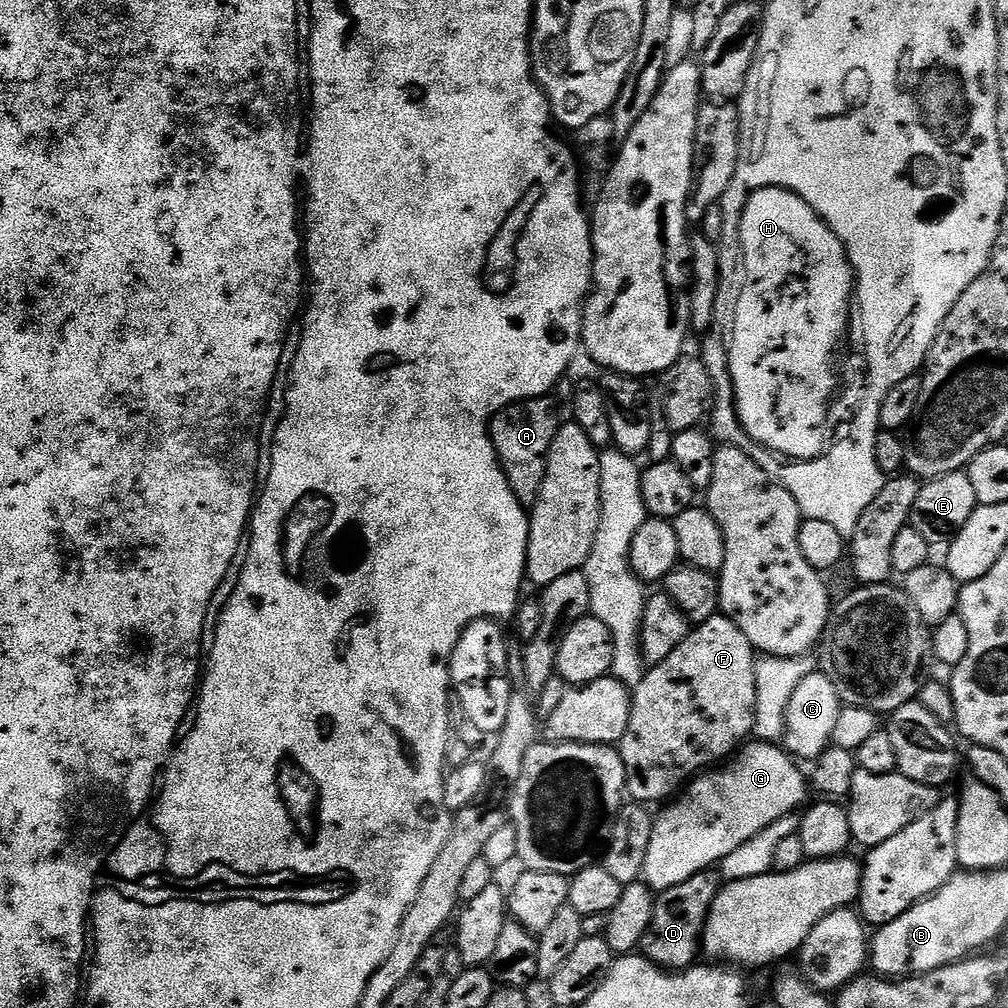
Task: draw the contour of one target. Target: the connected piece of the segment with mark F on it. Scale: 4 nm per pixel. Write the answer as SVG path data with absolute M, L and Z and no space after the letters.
M718 614L705 624L695 625L682 646L673 650L670 658L651 665L645 671L642 682L632 692L630 722L618 745L626 770L626 792L633 801L645 806L651 805L651 800L667 801L701 770L727 761L753 735L757 659L757 653L750 646L746 634L742 634L734 622Z

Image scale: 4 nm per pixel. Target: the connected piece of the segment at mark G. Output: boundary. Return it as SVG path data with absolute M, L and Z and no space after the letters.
M748 742L723 766L701 771L667 805L669 808L661 816L655 817L650 834L650 850L646 850L643 883L653 890L678 886L678 882L686 882L686 878L699 872L707 872L713 866L719 865L720 861L726 858L726 854L734 854L738 846L750 842L750 838L766 830L766 826L778 822L784 816L799 813L809 803L810 780L805 773L803 776L796 769L795 763L797 764L797 761L775 743Z

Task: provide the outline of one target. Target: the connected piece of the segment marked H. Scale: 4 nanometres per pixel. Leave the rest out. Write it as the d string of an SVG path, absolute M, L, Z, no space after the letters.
M763 188L752 193L742 214L740 241L744 255L742 267L744 277L748 280L748 288L745 288L744 297L740 301L737 324L731 332L732 341L728 343L732 389L736 395L736 413L739 414L744 429L752 432L756 439L764 440L765 443L772 444L772 447L780 448L783 452L791 452L795 456L813 456L816 452L821 453L826 449L824 427L828 424L828 403L838 392L832 387L832 356L841 351L843 344L840 343L843 342L844 335L848 332L848 322L850 322L849 312L845 309L849 285L848 265L840 250L841 243L829 235L827 228L824 228L822 218L815 212L813 205L807 204L797 192L791 192L789 188Z

